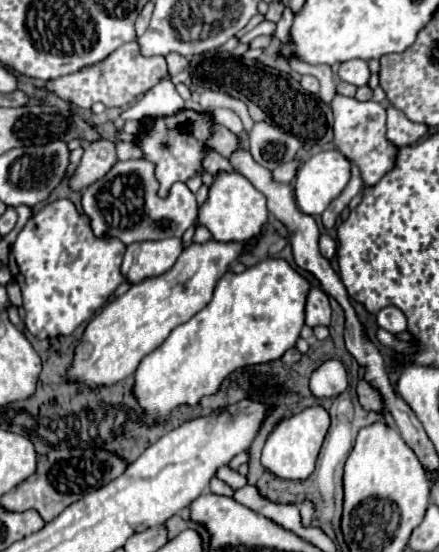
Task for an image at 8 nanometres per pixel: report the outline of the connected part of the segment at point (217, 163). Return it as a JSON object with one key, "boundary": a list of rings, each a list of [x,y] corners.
{"boundary":[[[209,154],[209,158],[207,158],[207,172],[217,172],[217,170],[224,169],[227,173],[231,173],[234,169],[231,167],[228,160],[225,160],[223,156],[219,156],[219,154]]]}

